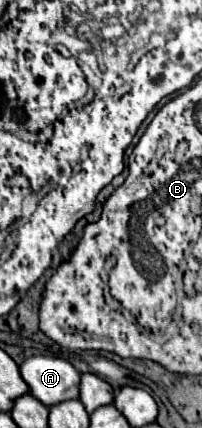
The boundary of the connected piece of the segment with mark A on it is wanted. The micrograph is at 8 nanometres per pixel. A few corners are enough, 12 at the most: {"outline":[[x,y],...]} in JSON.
{"outline":[[30,356],[20,374],[44,406],[78,398],[80,372]]}

